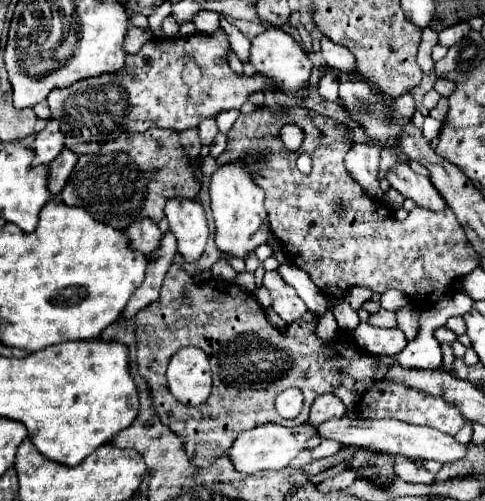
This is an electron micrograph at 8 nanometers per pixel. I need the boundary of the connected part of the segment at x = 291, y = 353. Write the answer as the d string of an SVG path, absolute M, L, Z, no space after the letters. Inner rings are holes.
M178 264L170 266L170 270L164 278L164 284L162 284L160 298L136 314L136 364L138 364L138 374L146 380L146 386L150 390L154 412L158 414L160 422L164 422L164 426L168 426L174 434L178 434L182 438L188 460L194 466L200 466L200 468L212 466L232 446L234 438L244 430L252 430L256 426L268 424L268 422L282 424L282 426L304 424L308 420L308 410L310 410L314 398L320 394L332 392L336 386L340 386L340 380L344 376L352 376L354 380L374 378L376 360L372 356L368 358L366 352L352 348L350 344L346 346L344 354L342 354L342 350L338 352L336 344L342 334L338 334L334 342L324 342L314 334L316 324L318 324L318 316L312 312L306 312L300 320L292 322L284 332L276 330L266 320L262 306L258 304L258 300L252 294L240 290L238 286L234 286L230 282L222 282L222 280L206 280L202 284L194 284L192 276L188 272L184 272ZM172 346L198 346L210 358L214 386L212 386L212 394L208 396L208 400L204 404L184 406L170 394L164 374L166 374L168 362L172 358ZM290 386L296 386L302 390L304 408L294 420L284 420L276 412L274 400L282 390L286 390Z

